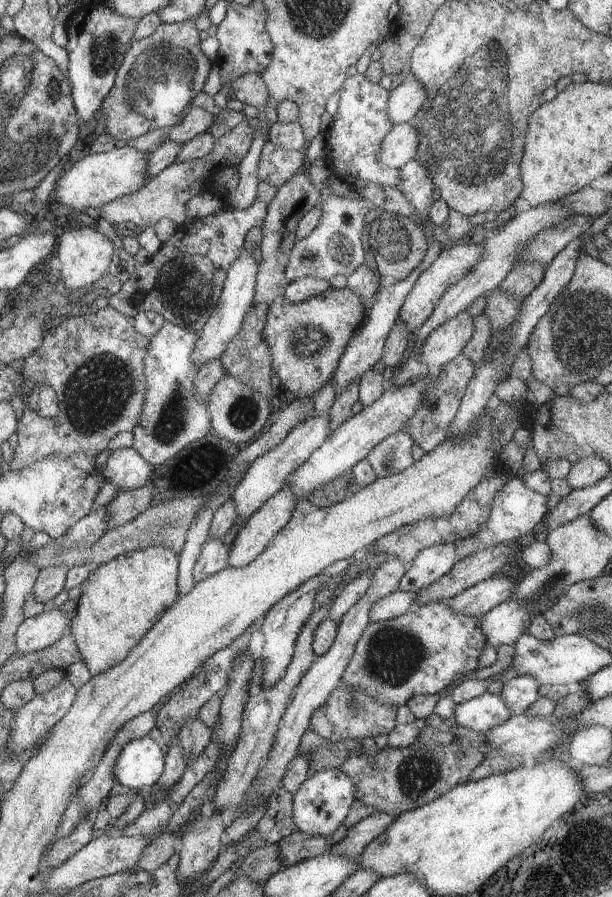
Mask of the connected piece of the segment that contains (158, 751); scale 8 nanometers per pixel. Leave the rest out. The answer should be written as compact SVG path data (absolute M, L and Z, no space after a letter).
M149 736L134 739L124 746L116 760L114 776L120 784L134 788L150 788L165 772L166 750Z

